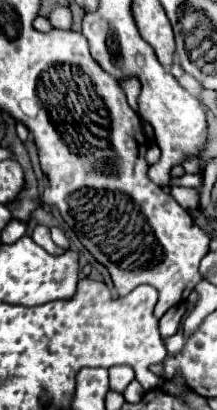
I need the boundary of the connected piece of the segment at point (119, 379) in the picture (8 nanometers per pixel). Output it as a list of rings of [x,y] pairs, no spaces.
[[[116,366],[116,368],[110,368],[110,388],[116,390],[116,392],[124,392],[126,386],[134,380],[134,372],[126,366]]]

